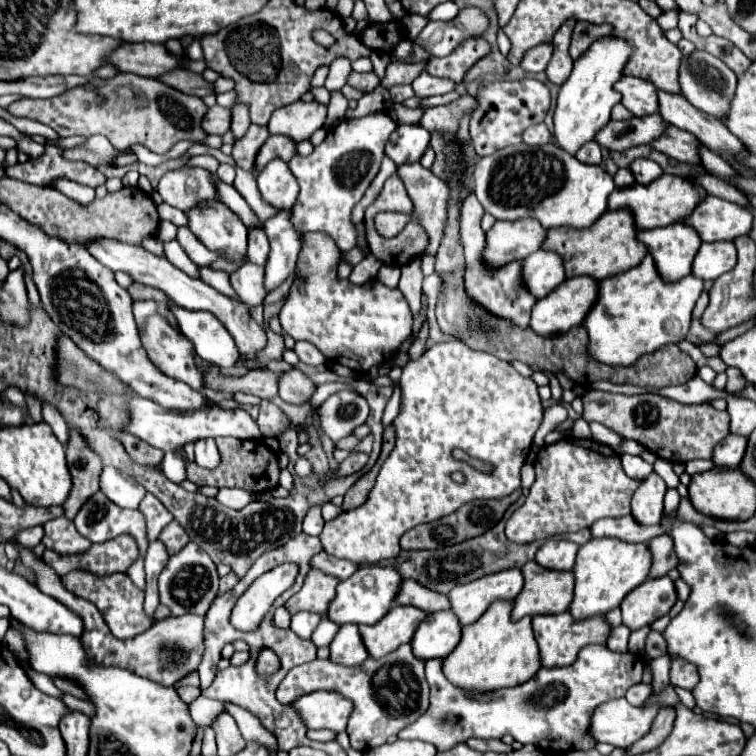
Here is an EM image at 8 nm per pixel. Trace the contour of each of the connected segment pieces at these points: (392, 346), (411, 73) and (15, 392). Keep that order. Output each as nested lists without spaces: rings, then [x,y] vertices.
[[[320,232],[304,234],[304,246],[300,252],[300,260],[296,264],[298,272],[290,288],[288,300],[280,310],[280,324],[284,334],[292,336],[296,342],[306,340],[314,344],[328,360],[348,366],[354,372],[368,372],[372,366],[378,366],[380,362],[386,362],[390,356],[394,356],[400,350],[402,342],[410,338],[412,314],[398,288],[388,288],[382,282],[374,282],[372,288],[370,286],[366,288],[366,284],[355,285],[348,279],[338,280],[336,278],[338,260],[340,260],[340,252],[332,242],[332,238]]]
[[[426,61],[418,64],[390,64],[386,68],[386,78],[382,80],[382,86],[390,88],[394,84],[412,84],[412,80],[424,70],[426,64]]]
[[[9,386],[6,390],[4,390],[3,395],[12,404],[22,408],[22,410],[27,413],[28,409],[25,396],[22,392],[20,392],[20,390],[18,390],[18,388],[15,386]]]

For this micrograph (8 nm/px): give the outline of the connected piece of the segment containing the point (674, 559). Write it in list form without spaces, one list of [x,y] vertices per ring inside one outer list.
[[[668,534],[650,540],[648,546],[650,546],[650,552],[652,552],[650,578],[666,576],[670,570],[674,570],[678,566],[678,556],[674,552],[674,544],[672,544],[672,538]]]

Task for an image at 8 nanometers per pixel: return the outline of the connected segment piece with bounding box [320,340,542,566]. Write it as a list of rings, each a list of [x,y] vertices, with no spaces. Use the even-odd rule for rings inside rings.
[[[460,340],[434,344],[420,358],[408,362],[408,366],[402,370],[400,388],[402,412],[392,422],[396,428],[396,448],[384,462],[368,502],[358,510],[342,512],[336,520],[326,522],[320,534],[322,546],[328,554],[346,558],[358,566],[378,564],[380,560],[394,558],[400,552],[400,536],[418,524],[448,516],[466,502],[482,498],[504,498],[520,488],[520,468],[532,446],[532,438],[542,424],[542,404],[534,380],[520,376],[508,362],[502,362],[492,354],[472,350]],[[454,448],[460,448],[474,458],[492,462],[494,472],[476,472],[466,462],[460,462],[452,456]],[[456,470],[466,476],[464,484],[456,484],[450,478],[450,474]]]

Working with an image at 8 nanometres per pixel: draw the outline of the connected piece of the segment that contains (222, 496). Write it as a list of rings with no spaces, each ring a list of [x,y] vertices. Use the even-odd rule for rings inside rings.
[[[220,488],[220,492],[218,492],[216,498],[224,506],[240,510],[242,506],[246,506],[248,502],[254,500],[254,494],[250,494],[250,490],[242,490],[242,488]]]

